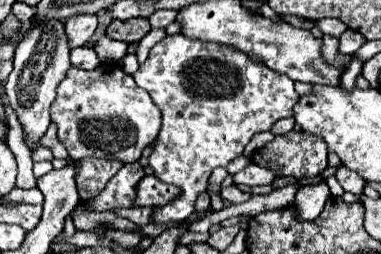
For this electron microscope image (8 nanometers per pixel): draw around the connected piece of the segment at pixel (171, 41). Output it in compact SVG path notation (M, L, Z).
M183 34L165 36L159 44L155 44L149 52L149 58L139 66L133 78L143 90L149 92L163 118L159 136L149 156L149 166L161 182L181 190L181 194L169 204L153 208L149 222L159 226L167 222L183 222L187 216L191 216L195 212L197 196L207 190L207 178L213 168L227 166L235 156L239 156L253 134L271 130L277 120L293 116L293 106L299 100L293 80L285 74L275 74L273 70L267 70L267 66L259 66L259 62L251 60L247 54L239 54L239 50L231 50L231 46L195 42L183 38Z

